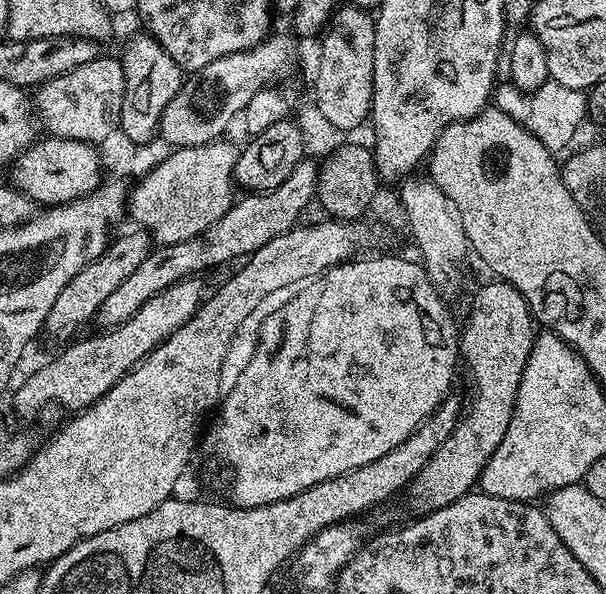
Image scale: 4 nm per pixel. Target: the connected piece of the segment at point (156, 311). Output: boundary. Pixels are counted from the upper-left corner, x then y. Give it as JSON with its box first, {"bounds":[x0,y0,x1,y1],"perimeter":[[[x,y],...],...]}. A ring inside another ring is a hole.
{"bounds":[16,277,206,418],"perimeter":[[[199,277],[184,278],[158,292],[130,320],[121,326],[105,329],[104,334],[92,334],[89,338],[77,337],[57,358],[40,366],[16,390],[16,414],[20,418],[36,418],[47,406],[65,406],[68,412],[87,410],[108,389],[123,378],[141,358],[145,358],[156,346],[164,343],[186,320],[196,315],[206,289]]]}

